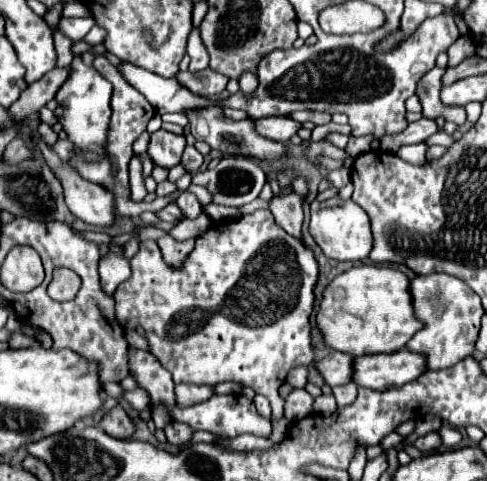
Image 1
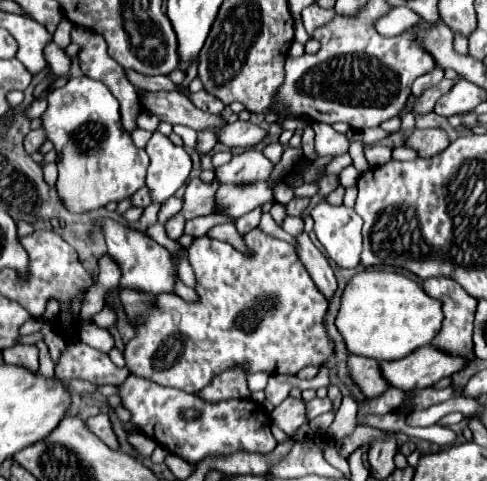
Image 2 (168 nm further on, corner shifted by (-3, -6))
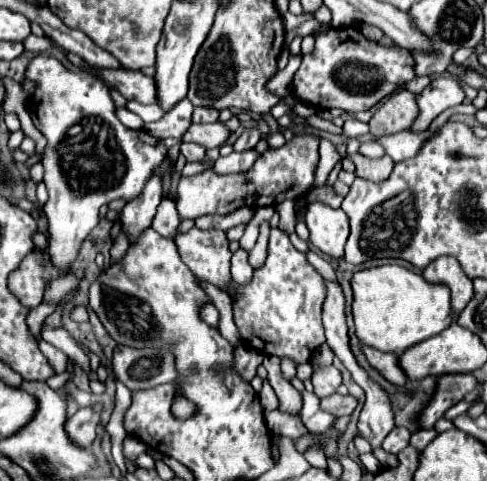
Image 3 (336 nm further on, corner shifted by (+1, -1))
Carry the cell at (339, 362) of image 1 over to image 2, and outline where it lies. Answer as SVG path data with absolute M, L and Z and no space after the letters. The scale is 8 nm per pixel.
M350 355L348 361L346 361L346 367L348 367L350 379L358 385L358 389L366 397L380 395L388 389L388 383L384 383L384 379L380 375L380 363L376 363L374 359L364 359L360 355Z

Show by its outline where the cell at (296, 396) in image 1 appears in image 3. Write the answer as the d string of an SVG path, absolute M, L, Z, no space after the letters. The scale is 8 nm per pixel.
M332 394L332 396L324 398L324 400L320 400L320 406L322 406L322 410L326 410L326 412L330 412L332 416L340 418L340 416L352 414L354 408L358 406L358 400L356 400L354 396L350 396L350 394L348 394L348 396Z

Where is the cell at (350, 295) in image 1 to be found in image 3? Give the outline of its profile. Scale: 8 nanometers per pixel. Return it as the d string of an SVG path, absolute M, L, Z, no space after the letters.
M396 264L356 272L352 276L352 290L356 336L380 352L402 354L410 346L440 334L454 322L448 286L426 282L422 274Z

